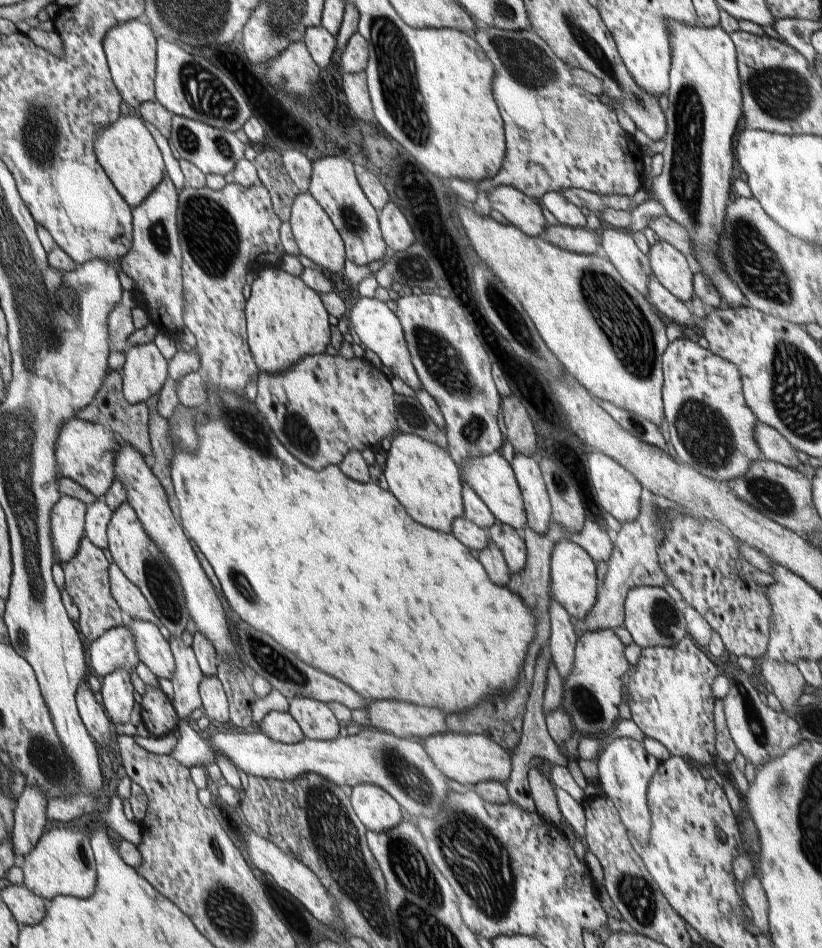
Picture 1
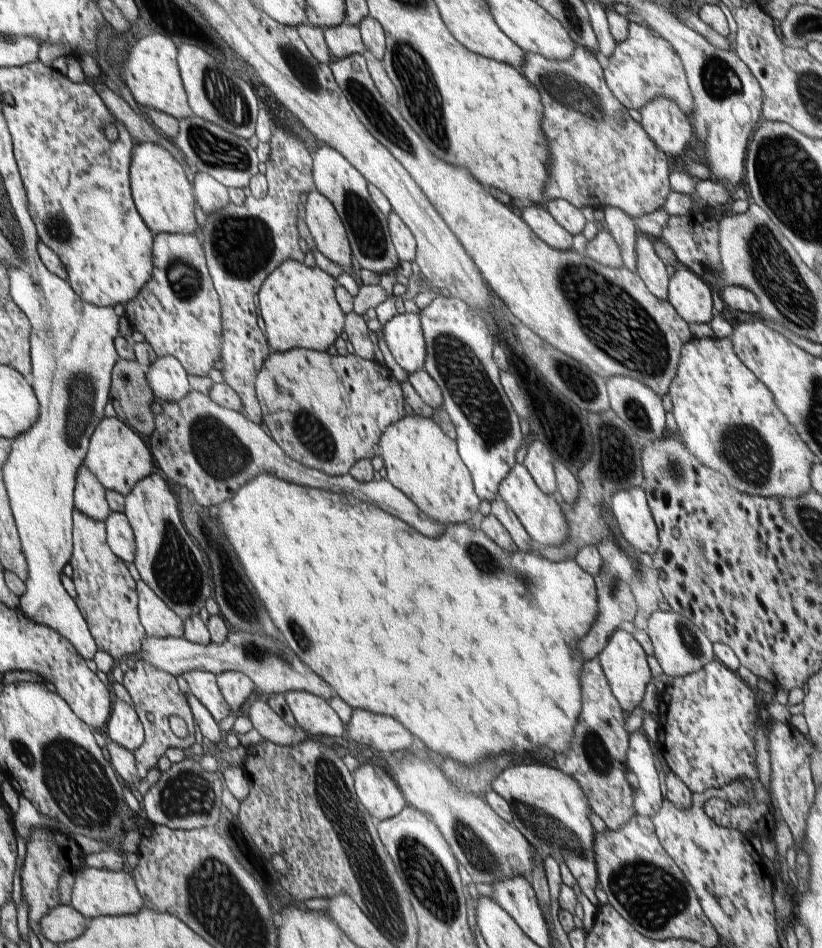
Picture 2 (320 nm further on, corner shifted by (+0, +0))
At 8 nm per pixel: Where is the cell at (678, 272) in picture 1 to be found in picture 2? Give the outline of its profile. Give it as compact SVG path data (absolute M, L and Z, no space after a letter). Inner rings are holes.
M677 265L669 278L667 300L687 324L708 324L715 315L710 288L687 267Z

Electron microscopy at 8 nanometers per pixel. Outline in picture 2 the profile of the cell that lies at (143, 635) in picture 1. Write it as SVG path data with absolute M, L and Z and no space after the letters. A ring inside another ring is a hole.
M202 670L184 672L182 677L188 684L190 694L196 696L198 701L210 712L213 720L218 723L230 715L230 706L222 698L216 684L216 675Z

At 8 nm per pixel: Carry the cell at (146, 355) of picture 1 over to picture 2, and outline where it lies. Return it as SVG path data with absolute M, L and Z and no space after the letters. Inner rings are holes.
M157 357L145 370L145 378L148 388L160 402L185 399L191 390L188 370L176 357Z

